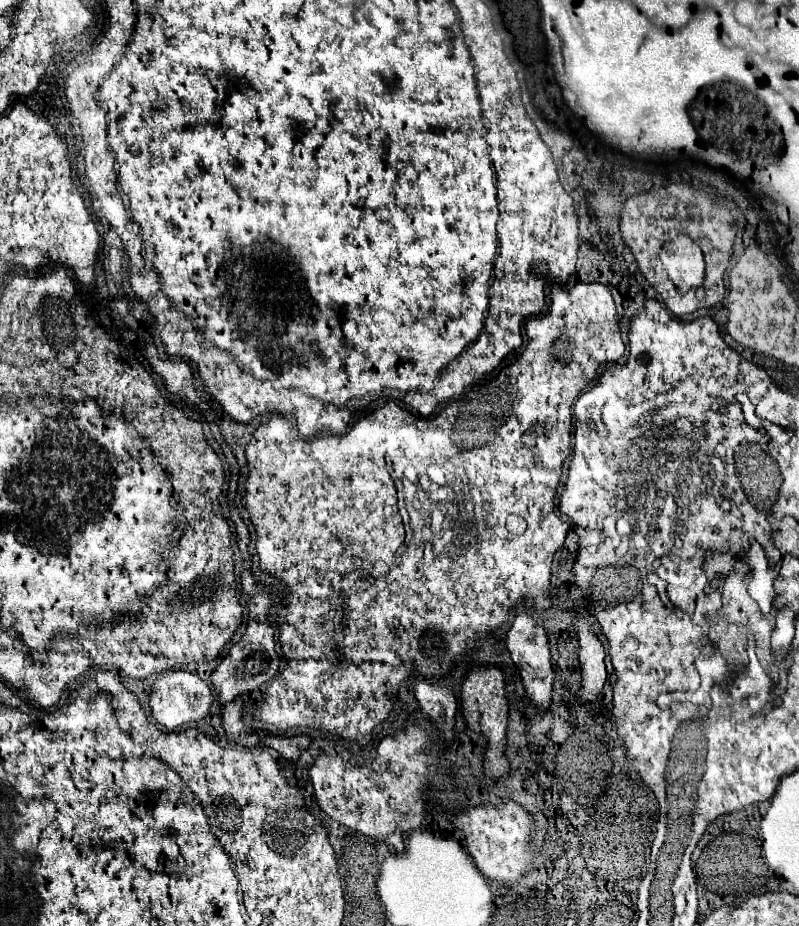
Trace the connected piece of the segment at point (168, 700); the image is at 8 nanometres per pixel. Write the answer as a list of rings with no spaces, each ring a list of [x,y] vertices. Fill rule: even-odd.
[[[166,672],[166,674],[162,674],[154,684],[154,692],[150,694],[152,717],[156,718],[169,731],[186,724],[186,722],[204,720],[210,714],[212,702],[214,702],[214,696],[212,696],[208,682],[204,682],[202,678],[198,678],[196,674],[190,674],[190,672]]]

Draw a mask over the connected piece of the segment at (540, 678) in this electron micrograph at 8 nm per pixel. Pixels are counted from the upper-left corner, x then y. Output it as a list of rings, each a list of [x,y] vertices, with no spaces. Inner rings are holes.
[[[516,614],[508,634],[506,634],[506,648],[520,670],[522,682],[530,698],[536,702],[540,710],[550,706],[550,694],[552,694],[552,682],[554,682],[554,670],[552,670],[552,660],[550,660],[550,642],[546,636],[546,630],[542,624],[534,622],[530,614]]]

